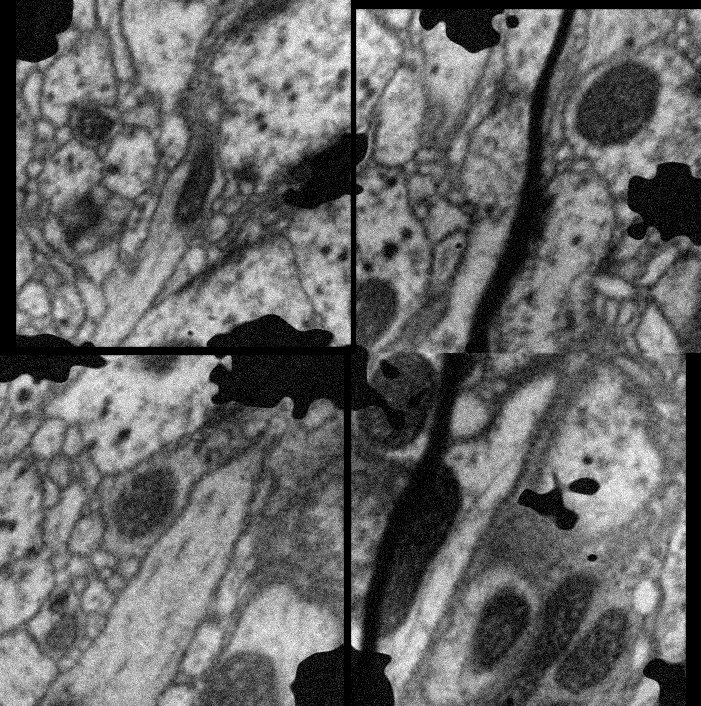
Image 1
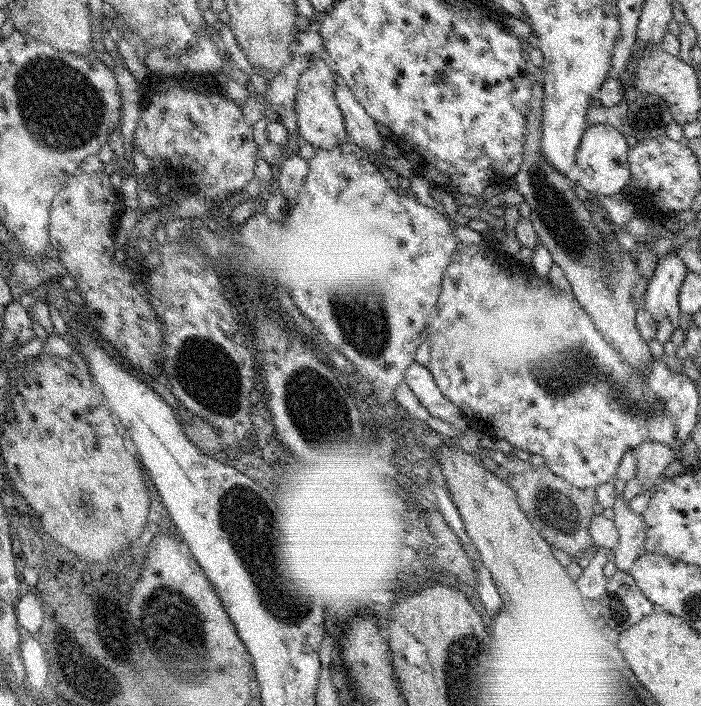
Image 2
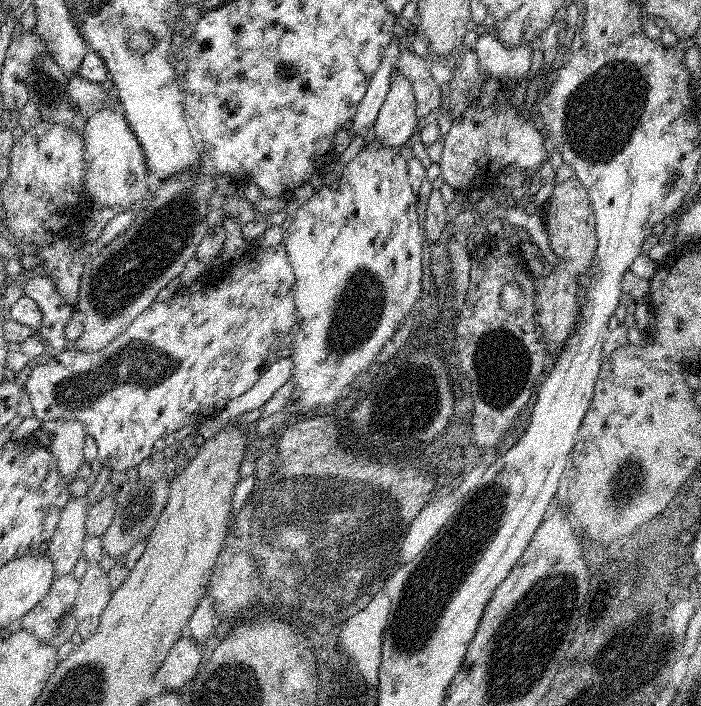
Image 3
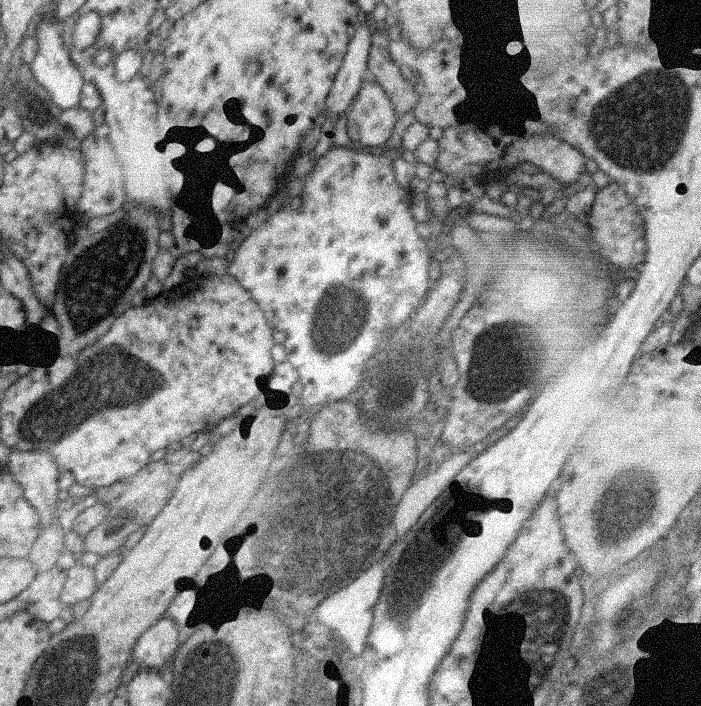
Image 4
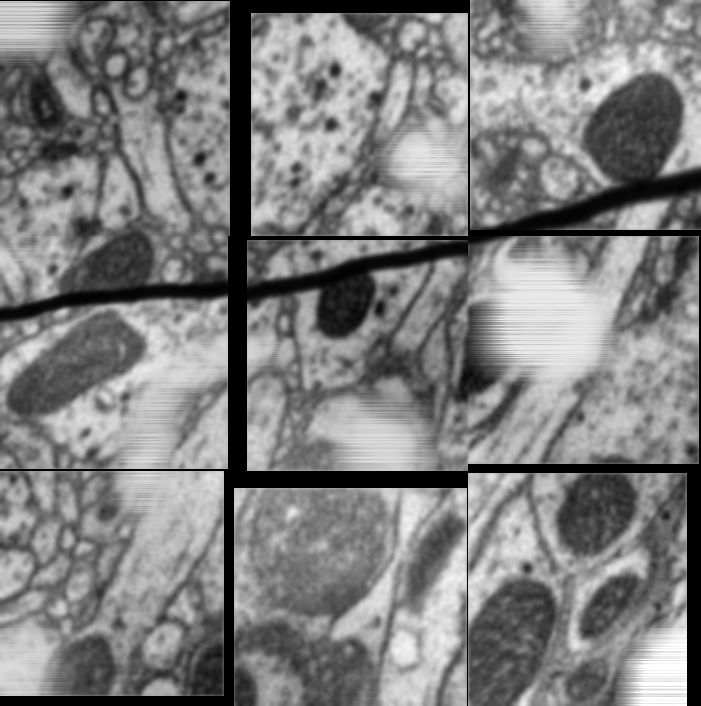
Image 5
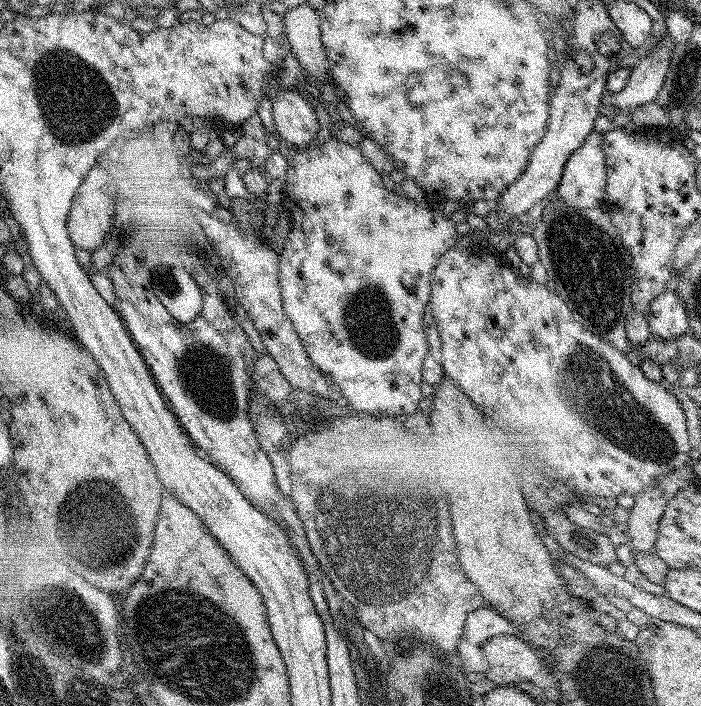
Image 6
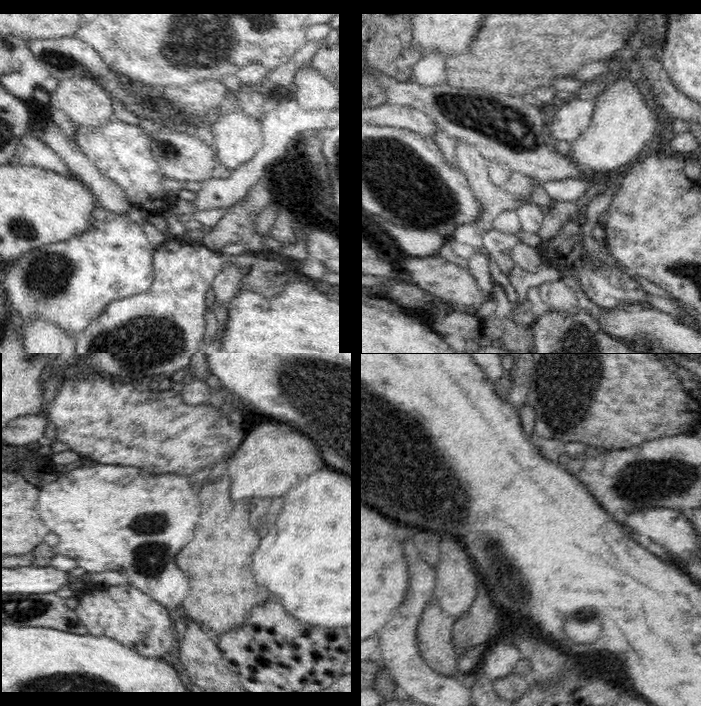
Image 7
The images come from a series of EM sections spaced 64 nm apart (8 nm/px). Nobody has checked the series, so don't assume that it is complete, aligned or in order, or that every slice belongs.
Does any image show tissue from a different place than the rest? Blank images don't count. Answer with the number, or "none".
7

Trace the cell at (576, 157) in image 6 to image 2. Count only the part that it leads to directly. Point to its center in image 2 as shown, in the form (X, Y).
(602, 150)

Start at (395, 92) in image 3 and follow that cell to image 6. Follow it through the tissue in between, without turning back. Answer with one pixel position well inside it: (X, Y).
(295, 123)

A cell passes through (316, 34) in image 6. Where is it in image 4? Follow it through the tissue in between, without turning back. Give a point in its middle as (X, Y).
(347, 81)

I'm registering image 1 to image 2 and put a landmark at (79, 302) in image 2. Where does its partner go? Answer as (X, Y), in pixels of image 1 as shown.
(583, 303)

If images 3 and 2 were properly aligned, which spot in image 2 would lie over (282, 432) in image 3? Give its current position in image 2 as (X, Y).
(401, 434)

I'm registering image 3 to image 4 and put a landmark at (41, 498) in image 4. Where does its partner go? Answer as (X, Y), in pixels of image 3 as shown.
(68, 477)

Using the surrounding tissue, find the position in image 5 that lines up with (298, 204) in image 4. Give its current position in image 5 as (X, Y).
(335, 227)

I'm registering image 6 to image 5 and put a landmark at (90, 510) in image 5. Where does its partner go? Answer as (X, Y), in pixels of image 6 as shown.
(597, 538)

